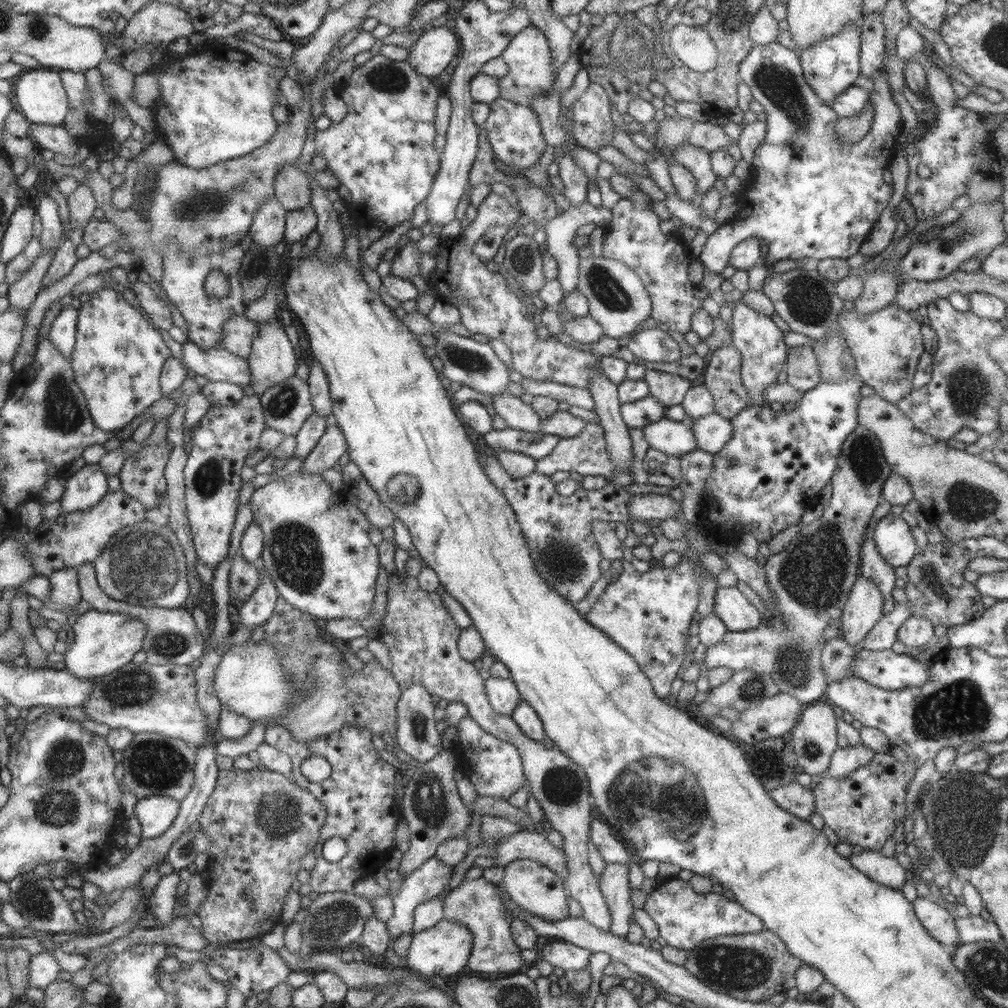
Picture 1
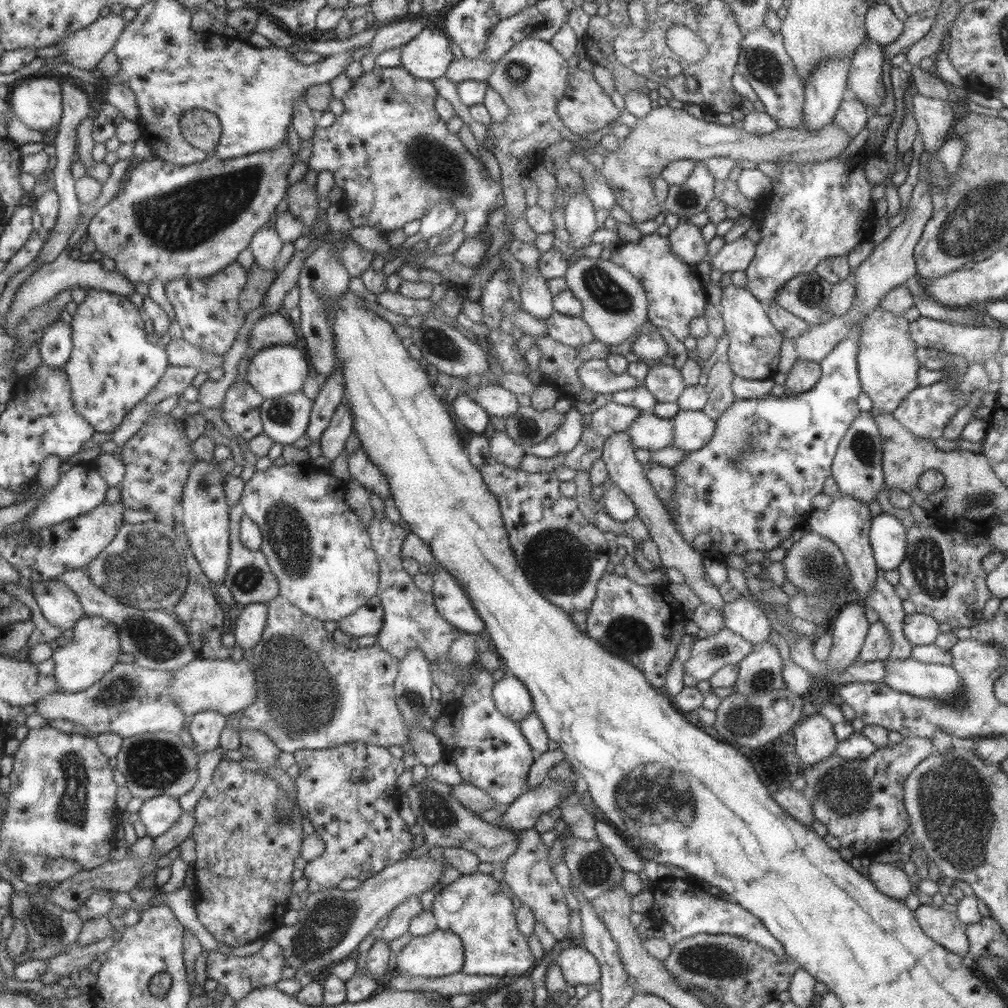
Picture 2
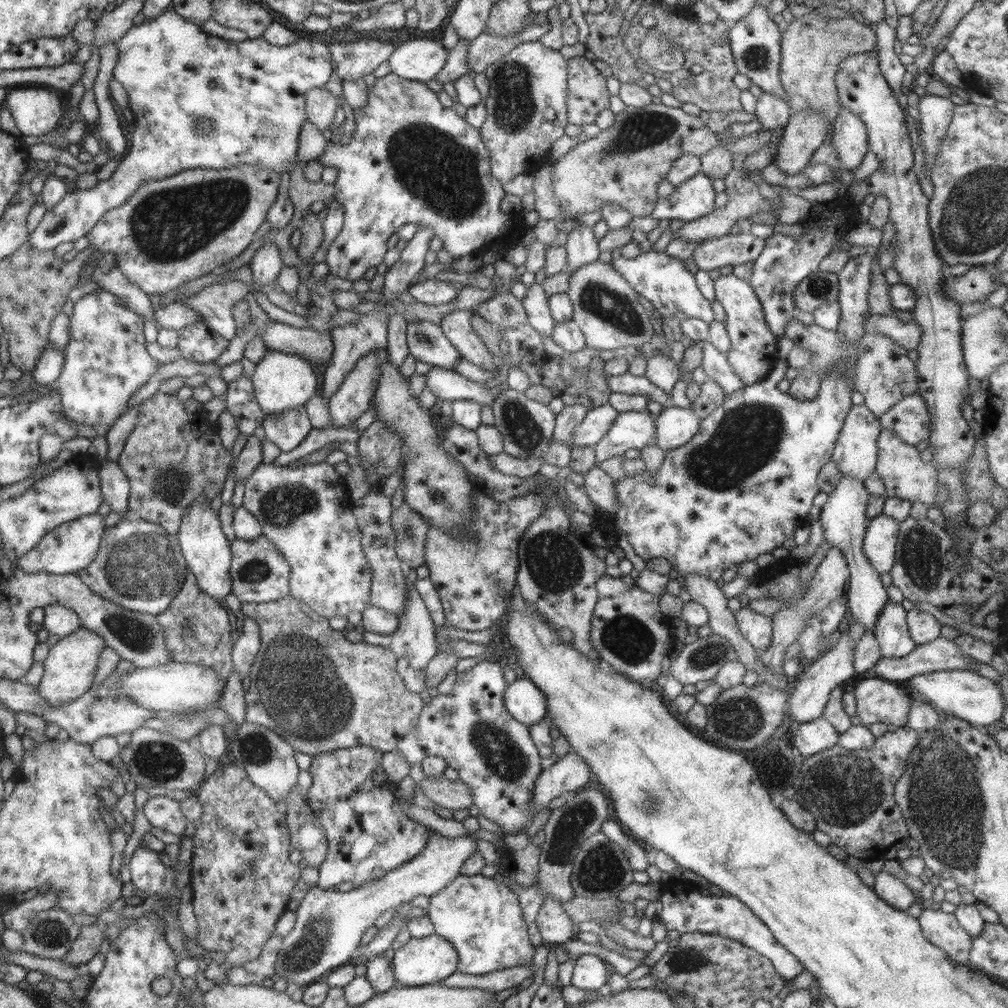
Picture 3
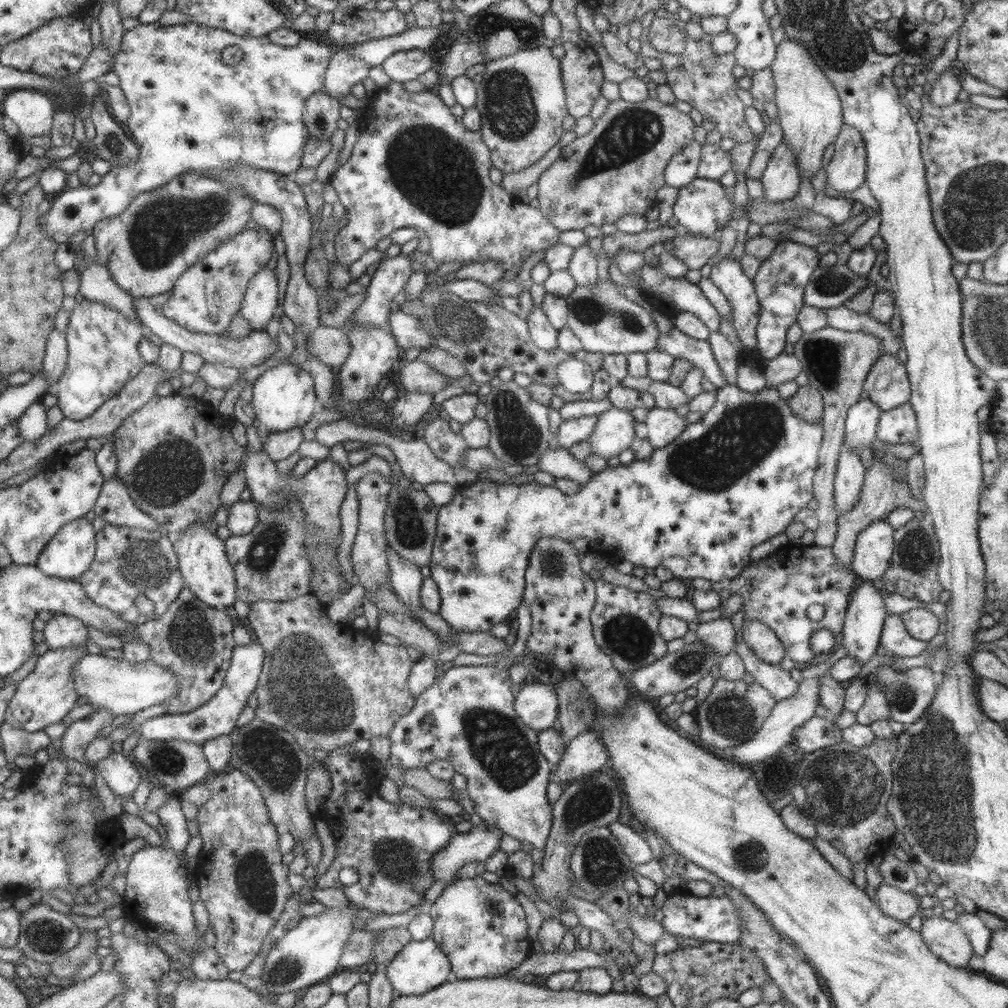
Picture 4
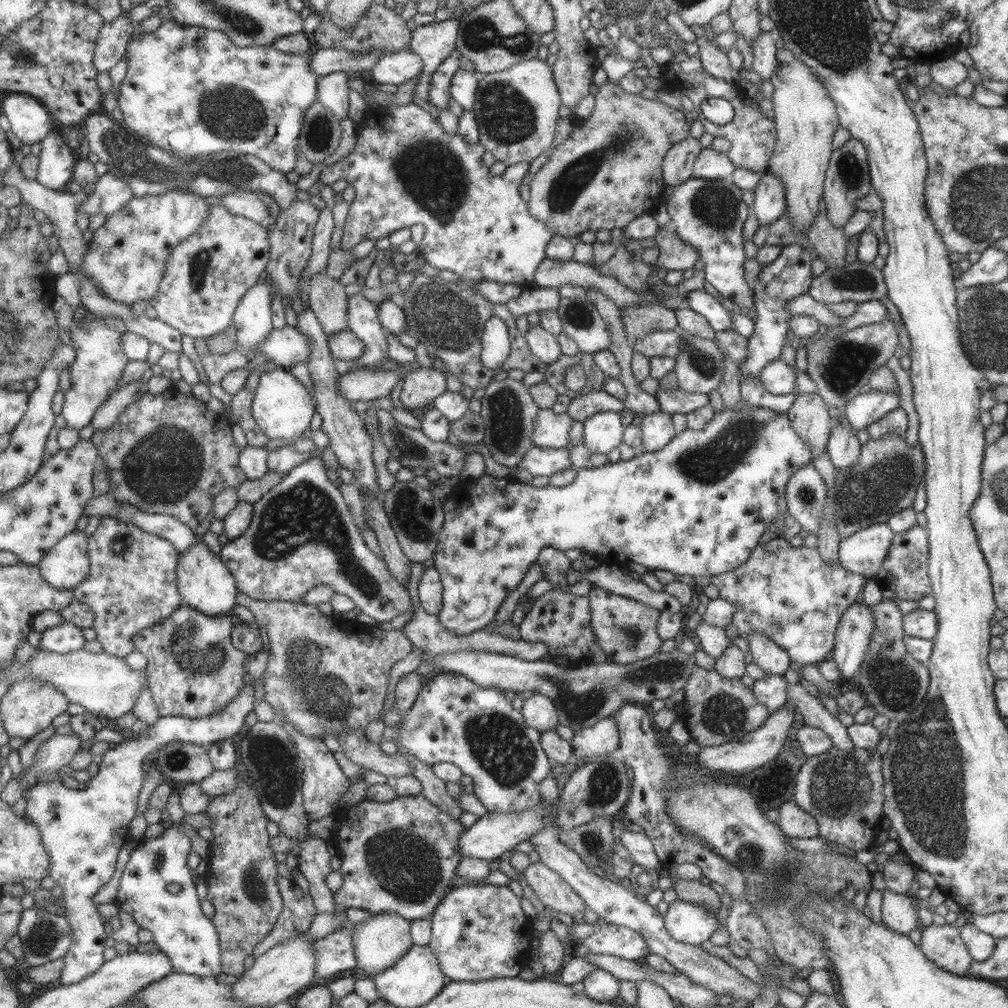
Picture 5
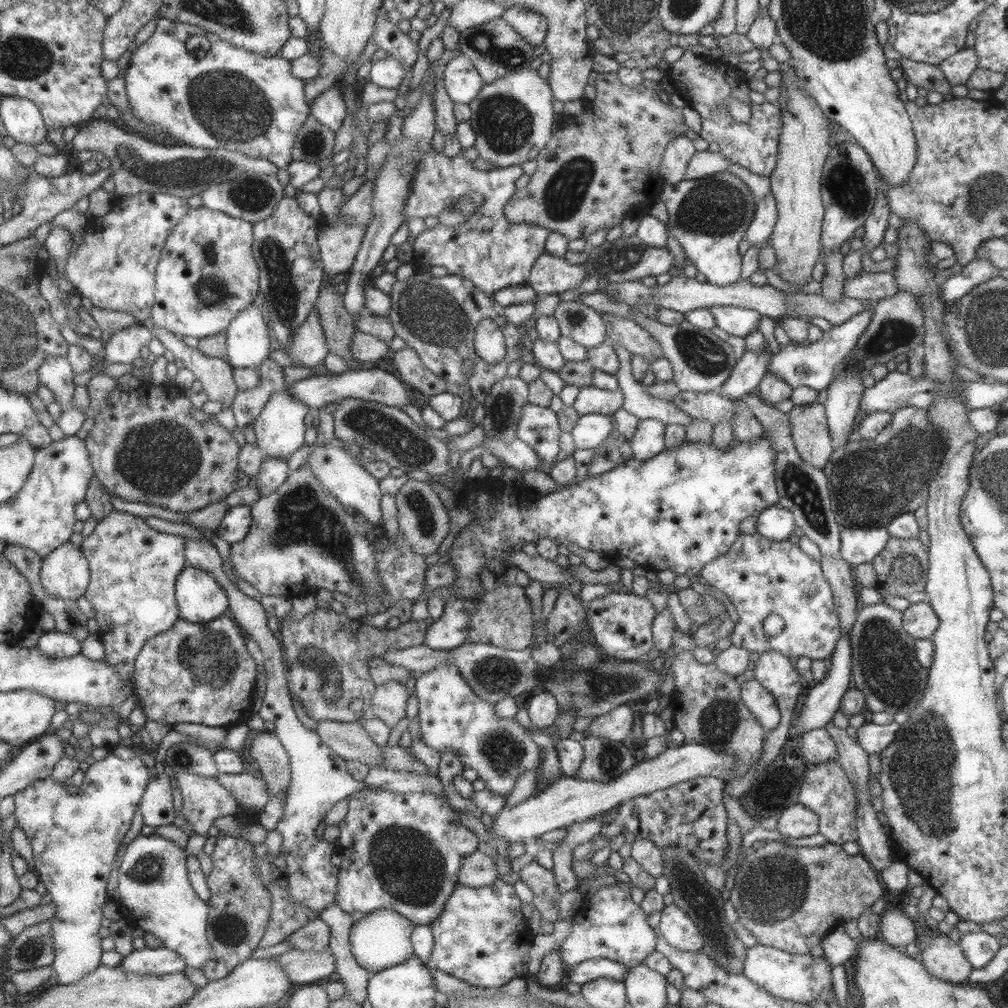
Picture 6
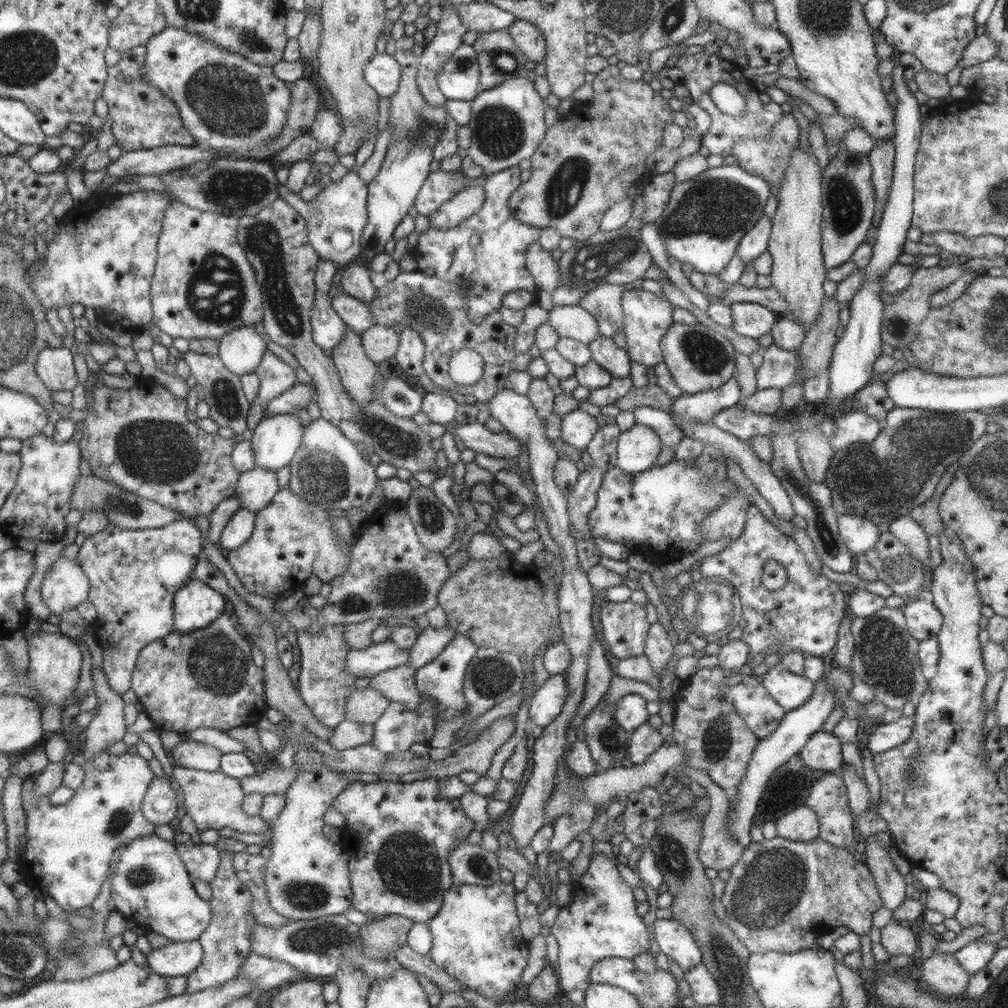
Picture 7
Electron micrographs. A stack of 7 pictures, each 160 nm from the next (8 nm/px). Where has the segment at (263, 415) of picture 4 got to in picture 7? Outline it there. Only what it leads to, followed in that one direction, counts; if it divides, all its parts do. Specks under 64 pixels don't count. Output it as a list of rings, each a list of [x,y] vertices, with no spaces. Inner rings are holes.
[[[294,413],[265,415],[250,439],[255,467],[276,471],[290,463],[299,448],[304,426]]]

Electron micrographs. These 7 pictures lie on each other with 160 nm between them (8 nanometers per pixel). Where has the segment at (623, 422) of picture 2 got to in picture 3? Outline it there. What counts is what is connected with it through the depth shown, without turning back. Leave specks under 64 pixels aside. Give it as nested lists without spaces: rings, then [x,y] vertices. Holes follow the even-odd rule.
[[[608,403],[586,412],[572,434],[573,446],[595,446],[607,434],[618,412]]]

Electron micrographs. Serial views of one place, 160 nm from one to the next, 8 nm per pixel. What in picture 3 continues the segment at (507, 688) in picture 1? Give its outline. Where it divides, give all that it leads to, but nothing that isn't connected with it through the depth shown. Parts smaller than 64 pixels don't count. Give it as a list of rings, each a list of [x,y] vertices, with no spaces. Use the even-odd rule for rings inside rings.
[[[516,678],[504,688],[505,711],[520,724],[529,727],[547,714],[547,699],[528,678]]]

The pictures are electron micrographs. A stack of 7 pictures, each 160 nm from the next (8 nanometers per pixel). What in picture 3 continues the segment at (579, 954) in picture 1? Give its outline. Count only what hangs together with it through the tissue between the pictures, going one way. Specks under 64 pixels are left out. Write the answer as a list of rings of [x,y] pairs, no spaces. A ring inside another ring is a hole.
[[[581,954],[573,962],[571,985],[583,991],[602,991],[606,985],[609,972],[605,961],[596,955]]]

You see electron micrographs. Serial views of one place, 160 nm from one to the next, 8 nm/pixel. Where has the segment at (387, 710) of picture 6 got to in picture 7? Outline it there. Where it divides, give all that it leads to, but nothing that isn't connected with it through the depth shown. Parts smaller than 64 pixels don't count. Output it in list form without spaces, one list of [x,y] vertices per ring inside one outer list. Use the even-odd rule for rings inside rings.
[[[369,686],[362,690],[355,689],[345,698],[344,719],[355,723],[373,724],[389,707],[389,702],[387,697]]]

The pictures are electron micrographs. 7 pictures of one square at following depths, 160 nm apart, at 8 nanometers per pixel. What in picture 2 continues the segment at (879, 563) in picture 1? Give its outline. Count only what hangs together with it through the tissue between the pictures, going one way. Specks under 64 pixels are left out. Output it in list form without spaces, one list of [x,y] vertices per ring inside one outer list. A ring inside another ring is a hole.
[[[877,569],[872,587],[867,591],[862,602],[875,610],[878,620],[883,621],[890,632],[892,647],[888,656],[904,659],[910,656],[912,644],[906,641],[902,631],[902,622],[906,614],[901,608],[901,601],[894,586],[883,577],[883,571]]]

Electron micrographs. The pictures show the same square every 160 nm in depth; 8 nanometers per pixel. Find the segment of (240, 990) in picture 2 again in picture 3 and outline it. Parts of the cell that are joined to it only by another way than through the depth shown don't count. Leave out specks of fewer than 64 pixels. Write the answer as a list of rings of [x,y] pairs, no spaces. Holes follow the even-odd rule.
[[[273,933],[253,960],[225,970],[227,983],[231,986],[261,985],[265,979],[273,979],[274,964],[281,943],[282,937]]]

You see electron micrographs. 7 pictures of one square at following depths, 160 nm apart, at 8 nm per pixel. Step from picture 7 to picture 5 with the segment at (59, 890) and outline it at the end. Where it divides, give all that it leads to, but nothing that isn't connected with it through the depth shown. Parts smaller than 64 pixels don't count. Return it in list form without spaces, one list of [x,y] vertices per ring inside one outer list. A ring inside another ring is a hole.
[[[263,650],[246,656],[241,692],[231,704],[225,704],[227,708],[223,712],[207,718],[159,717],[155,724],[145,726],[141,736],[111,745],[103,754],[99,771],[82,790],[66,788],[61,781],[54,780],[31,785],[21,796],[25,799],[25,814],[35,823],[39,840],[49,855],[48,876],[64,892],[61,905],[71,929],[72,943],[62,957],[64,963],[57,979],[61,985],[80,982],[104,963],[101,952],[105,950],[103,942],[107,936],[91,897],[111,878],[117,853],[127,842],[127,829],[137,813],[138,796],[144,782],[142,760],[168,743],[192,743],[206,748],[224,739],[231,740],[244,726],[247,714],[253,711],[253,684],[264,673],[267,659],[268,654]]]

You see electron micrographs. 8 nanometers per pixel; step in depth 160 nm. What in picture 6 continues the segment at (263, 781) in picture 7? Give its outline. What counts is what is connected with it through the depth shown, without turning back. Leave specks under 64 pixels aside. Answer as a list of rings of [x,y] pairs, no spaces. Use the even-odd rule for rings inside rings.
[[[244,772],[239,774],[218,773],[214,778],[243,807],[260,810],[270,798],[261,778],[253,778]]]

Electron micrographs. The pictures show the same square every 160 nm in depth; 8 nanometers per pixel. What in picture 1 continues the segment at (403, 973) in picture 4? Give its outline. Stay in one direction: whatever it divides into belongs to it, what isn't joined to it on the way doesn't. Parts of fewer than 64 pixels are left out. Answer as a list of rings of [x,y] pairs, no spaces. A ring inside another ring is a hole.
[[[443,917],[431,928],[412,933],[405,966],[427,978],[444,981],[466,971],[468,958],[472,949],[472,934],[464,924]]]

